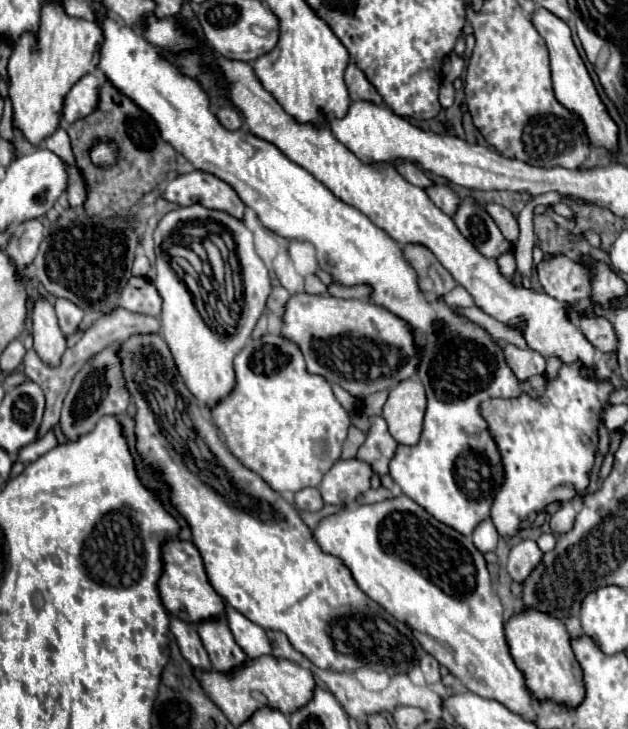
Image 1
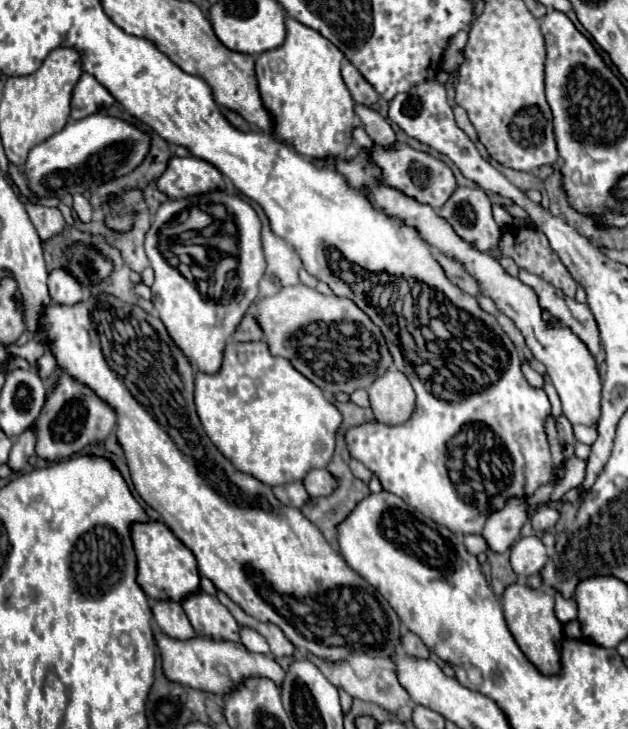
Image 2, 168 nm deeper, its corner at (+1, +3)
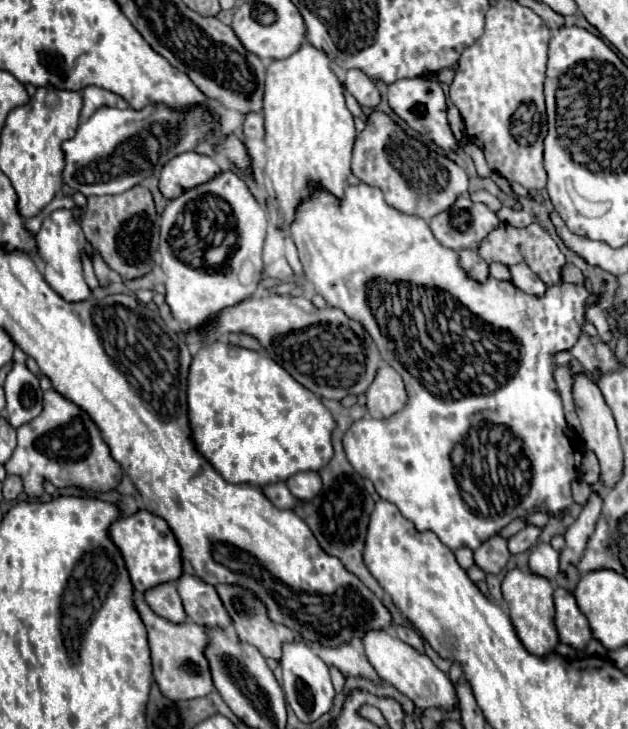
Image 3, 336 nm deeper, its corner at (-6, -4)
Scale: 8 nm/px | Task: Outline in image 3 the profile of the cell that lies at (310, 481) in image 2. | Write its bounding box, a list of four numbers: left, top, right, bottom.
[287,472,321,500]

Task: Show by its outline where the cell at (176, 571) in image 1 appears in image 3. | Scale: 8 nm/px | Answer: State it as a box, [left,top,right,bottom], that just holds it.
[111,510,183,592]

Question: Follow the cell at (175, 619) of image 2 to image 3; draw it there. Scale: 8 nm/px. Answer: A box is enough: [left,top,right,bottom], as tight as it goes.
[145,582,187,624]

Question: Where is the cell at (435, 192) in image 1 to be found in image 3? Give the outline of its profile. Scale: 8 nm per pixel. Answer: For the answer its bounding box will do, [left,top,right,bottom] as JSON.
[351,112,467,220]

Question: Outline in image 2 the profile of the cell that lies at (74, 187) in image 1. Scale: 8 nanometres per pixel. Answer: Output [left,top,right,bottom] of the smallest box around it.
[72,195,92,223]

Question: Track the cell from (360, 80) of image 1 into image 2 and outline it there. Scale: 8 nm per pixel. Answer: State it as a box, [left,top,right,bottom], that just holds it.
[342,59,378,107]

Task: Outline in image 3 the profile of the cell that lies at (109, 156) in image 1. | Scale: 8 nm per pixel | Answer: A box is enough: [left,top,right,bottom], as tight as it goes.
[61,106,213,196]

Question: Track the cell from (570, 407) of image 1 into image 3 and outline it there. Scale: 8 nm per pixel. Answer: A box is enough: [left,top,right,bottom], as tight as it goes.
[475,534,511,574]

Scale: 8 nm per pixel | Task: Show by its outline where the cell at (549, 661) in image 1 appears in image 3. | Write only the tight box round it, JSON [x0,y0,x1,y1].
[503,570,559,656]

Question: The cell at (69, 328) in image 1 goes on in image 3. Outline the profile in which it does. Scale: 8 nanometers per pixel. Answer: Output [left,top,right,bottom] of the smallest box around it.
[37,210,91,302]

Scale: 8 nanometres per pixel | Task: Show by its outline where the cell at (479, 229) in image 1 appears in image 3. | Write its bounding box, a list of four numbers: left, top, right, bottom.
[431,196,499,250]

